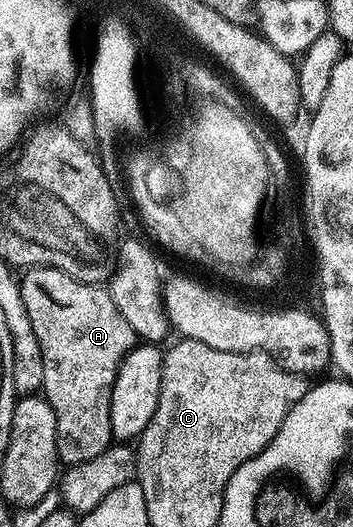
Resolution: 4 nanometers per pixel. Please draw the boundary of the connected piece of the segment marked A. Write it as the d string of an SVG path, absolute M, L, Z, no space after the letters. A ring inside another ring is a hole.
M33 266L26 272L29 273L25 277L22 275L19 283L23 294L23 306L27 306L27 318L31 318L31 326L38 332L37 337L43 350L43 395L46 402L51 406L51 410L55 410L55 438L57 439L58 461L65 466L78 464L79 462L91 462L91 458L99 458L99 454L103 454L114 443L111 434L111 390L115 386L119 366L125 360L128 352L138 343L139 338L135 334L135 330L131 330L127 318L123 318L123 314L119 314L119 306L115 306L108 287L76 280L74 276L69 276L63 270L55 270L54 268Z

